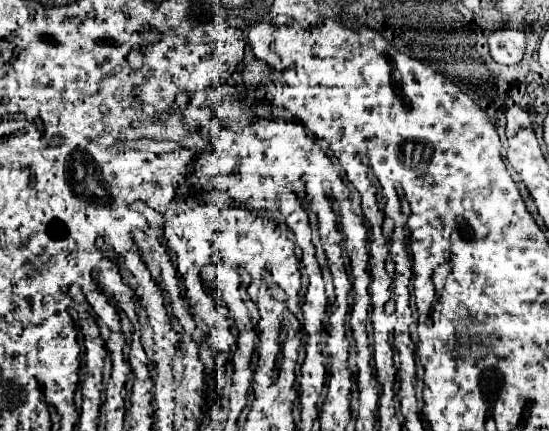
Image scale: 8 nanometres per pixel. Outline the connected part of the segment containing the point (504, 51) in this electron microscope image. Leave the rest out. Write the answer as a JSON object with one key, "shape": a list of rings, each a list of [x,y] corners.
{"shape":[[[497,29],[487,37],[489,43],[489,53],[491,57],[505,65],[509,63],[507,59],[523,59],[525,53],[525,37],[521,31],[515,29]]]}

